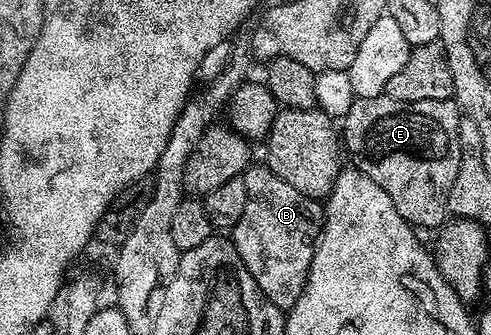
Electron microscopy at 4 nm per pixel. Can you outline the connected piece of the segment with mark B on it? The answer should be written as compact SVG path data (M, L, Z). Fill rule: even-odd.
M264 163L246 168L247 206L243 218L231 229L231 239L243 266L255 278L259 290L276 308L288 310L303 294L313 249L323 231L323 204L287 186Z

